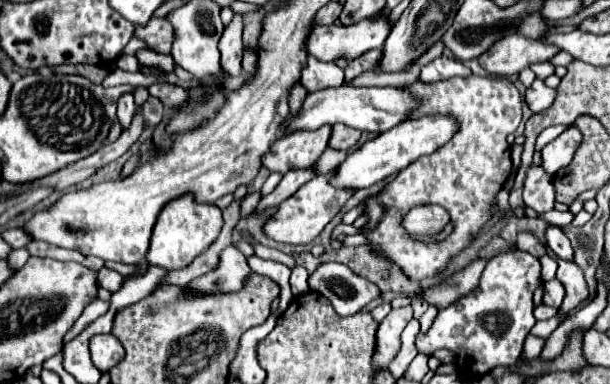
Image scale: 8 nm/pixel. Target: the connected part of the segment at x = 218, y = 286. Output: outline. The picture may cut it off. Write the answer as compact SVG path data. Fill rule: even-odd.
M229 246L221 252L221 262L217 270L193 280L189 290L193 292L225 292L225 290L241 290L243 280L249 274L249 266L245 256L235 248Z

